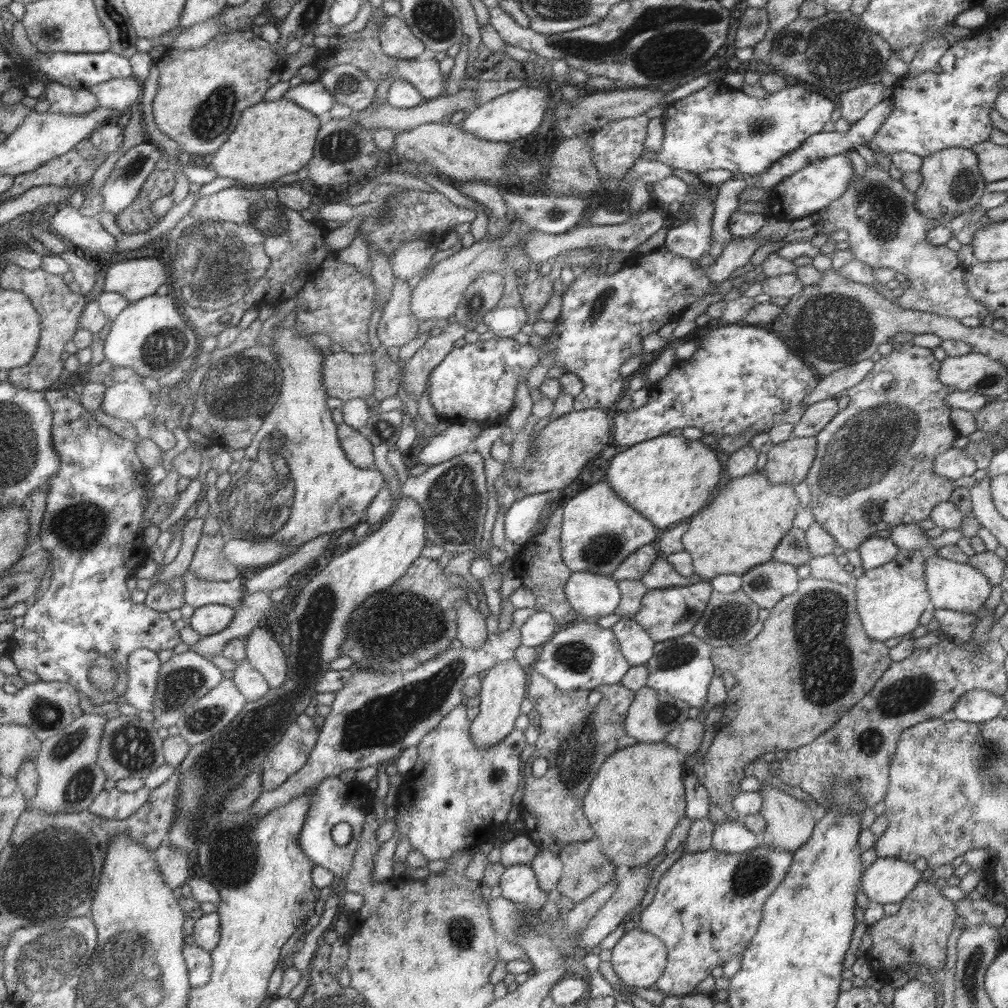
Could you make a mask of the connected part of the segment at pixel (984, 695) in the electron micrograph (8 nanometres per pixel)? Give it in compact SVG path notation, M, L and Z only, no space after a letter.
M973 689L963 693L953 704L957 720L985 722L995 718L1003 708L1003 697L984 690Z

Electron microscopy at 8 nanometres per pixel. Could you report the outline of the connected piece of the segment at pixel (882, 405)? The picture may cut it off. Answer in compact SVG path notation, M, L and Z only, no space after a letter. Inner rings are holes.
M903 342L903 344L893 343L892 346L893 350L891 350L887 356L882 356L873 364L869 375L862 382L859 382L856 386L853 386L844 393L845 396L849 397L847 406L843 410L838 410L837 414L835 414L835 416L814 436L816 440L815 459L812 461L809 472L804 478L809 485L811 493L811 500L808 507L811 508L814 522L822 525L835 539L836 544L841 546L844 551L857 549L866 538L875 536L875 532L879 532L879 530L890 530L901 523L919 525L921 520L930 518L931 509L935 504L948 500L952 490L956 487L953 480L937 476L933 474L931 470L935 458L945 452L945 450L953 448L953 441L958 435L951 421L949 421L949 411L951 408L944 403L945 396L953 390L941 384L938 380L938 370L941 362L935 360L929 348L920 348L908 342ZM885 372L891 374L891 378L885 376L885 378L881 378L881 380L875 380L875 376L885 374Z

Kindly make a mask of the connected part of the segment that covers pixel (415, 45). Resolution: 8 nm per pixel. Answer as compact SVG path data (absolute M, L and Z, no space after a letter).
M387 16L380 26L378 37L381 50L387 56L417 59L425 49L399 16Z

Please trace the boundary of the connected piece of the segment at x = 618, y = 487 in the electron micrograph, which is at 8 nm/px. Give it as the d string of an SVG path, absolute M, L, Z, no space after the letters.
M667 433L618 449L610 458L603 478L619 498L635 508L656 529L669 529L703 508L703 502L711 496L711 490L721 476L721 464L716 454L700 440Z

